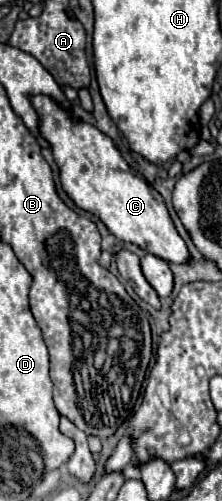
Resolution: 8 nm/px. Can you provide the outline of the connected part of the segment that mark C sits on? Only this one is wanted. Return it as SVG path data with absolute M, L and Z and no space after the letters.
M45 95L33 97L33 107L41 119L41 135L51 143L55 161L59 165L61 185L79 209L99 217L119 241L133 243L145 253L169 263L193 263L185 241L169 217L161 193L157 193L141 175L133 173L107 135L103 135L97 127L67 115L53 99Z

